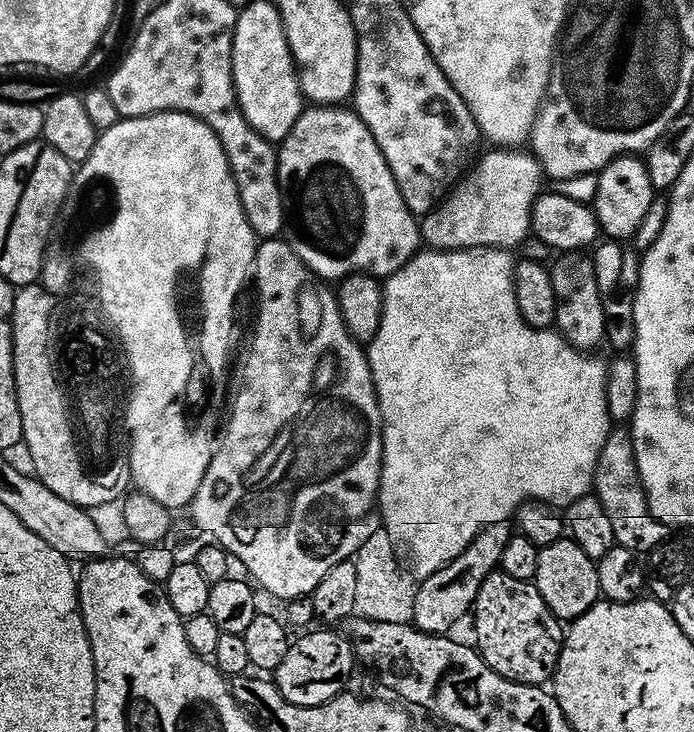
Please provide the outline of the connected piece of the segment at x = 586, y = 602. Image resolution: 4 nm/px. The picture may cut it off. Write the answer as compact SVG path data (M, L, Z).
M561 538L539 549L535 585L552 609L552 615L564 622L572 622L586 614L601 599L597 561L591 560L571 538Z

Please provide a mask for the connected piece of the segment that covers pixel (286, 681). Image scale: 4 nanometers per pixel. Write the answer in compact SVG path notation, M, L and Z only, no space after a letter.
M316 632L313 636L304 636L293 643L279 668L275 669L275 687L279 688L284 699L299 708L320 708L328 704L335 696L341 695L356 668L356 656L352 653L352 644L344 636L335 636L332 632Z

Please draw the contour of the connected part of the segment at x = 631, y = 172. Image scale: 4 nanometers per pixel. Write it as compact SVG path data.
M631 155L621 157L599 175L600 185L596 188L596 217L600 231L609 241L635 241L648 222L652 205L657 203L658 196L650 182L647 165Z

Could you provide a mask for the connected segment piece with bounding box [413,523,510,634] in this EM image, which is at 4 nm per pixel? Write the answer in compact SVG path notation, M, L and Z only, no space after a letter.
M507 523L490 526L450 567L419 585L417 601L414 603L415 627L429 634L448 634L467 612L469 615L473 611L484 580L500 568L500 559L510 539L508 527Z

